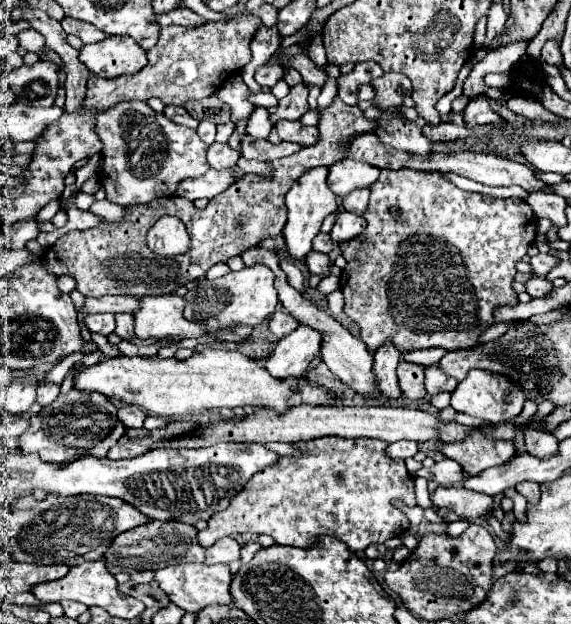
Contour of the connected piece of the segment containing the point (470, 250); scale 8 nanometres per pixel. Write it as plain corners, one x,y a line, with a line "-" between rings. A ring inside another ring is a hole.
408,168
398,171
383,169
379,178
375,180
375,184
371,184
371,198
369,198
369,206
367,206
363,218
367,220
367,228
359,236
339,244
341,254
347,260
347,266
341,274
341,292
345,296
343,312
357,324
359,338
365,342
365,346
371,354
375,354
375,350
379,346
383,346
387,340
391,340
393,346
403,354
411,352
411,350
419,350
419,348
433,348
433,346
447,348
447,350
473,348
473,346
477,346
477,338
491,326
493,310
499,306
505,306
505,304
517,304
517,294
511,288
513,276
517,274
515,264
519,258
523,258
527,254
527,250
533,246
535,236
537,236
535,212
531,210
531,206
525,200
521,200
521,198
493,198
493,196
485,196
485,194
465,192
441,174
427,174
427,172
-
391,208
399,210
397,218
391,216

